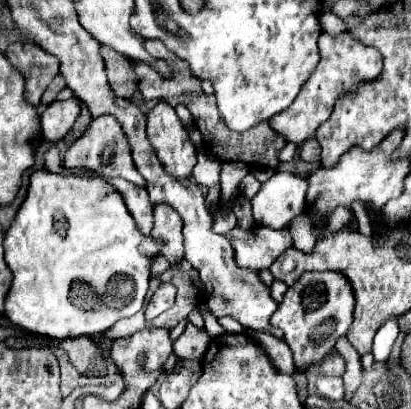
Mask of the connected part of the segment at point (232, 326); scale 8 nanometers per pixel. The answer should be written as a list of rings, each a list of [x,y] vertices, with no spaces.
[[[230,316],[218,318],[219,323],[225,328],[226,333],[245,333],[245,328]]]

